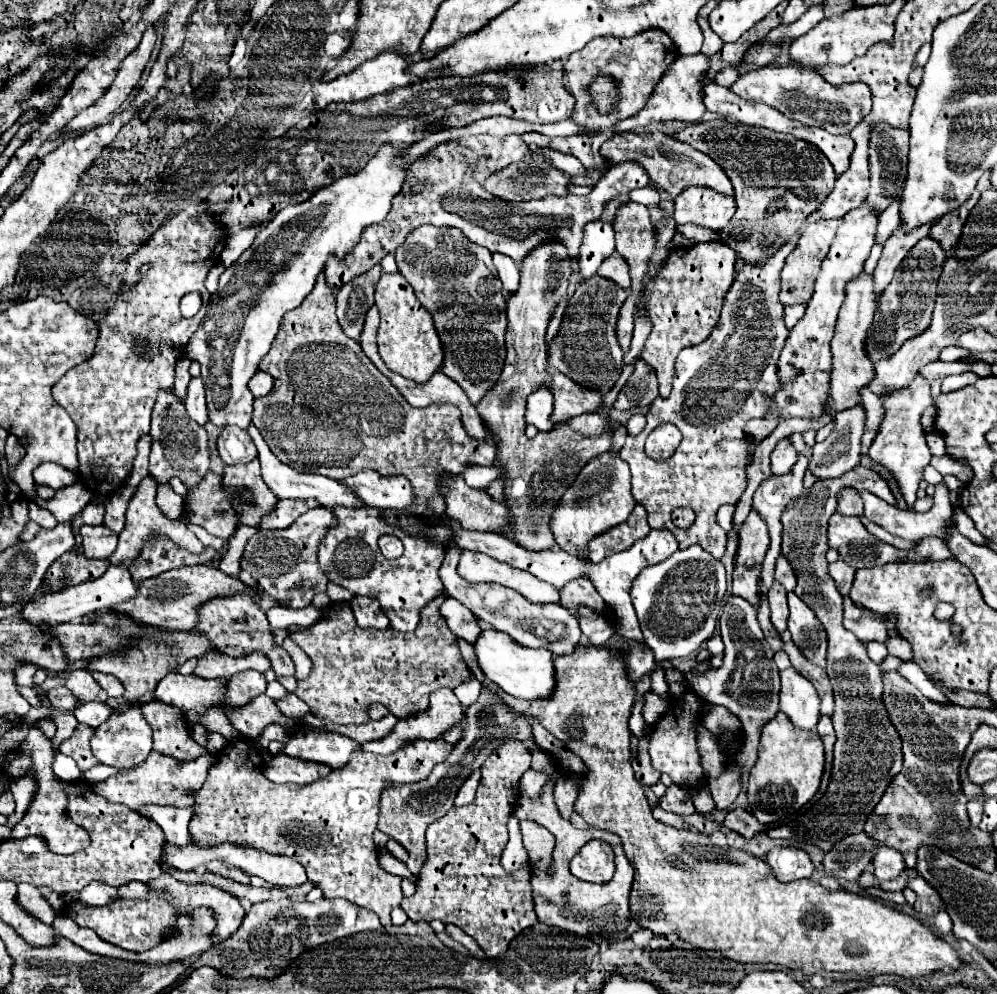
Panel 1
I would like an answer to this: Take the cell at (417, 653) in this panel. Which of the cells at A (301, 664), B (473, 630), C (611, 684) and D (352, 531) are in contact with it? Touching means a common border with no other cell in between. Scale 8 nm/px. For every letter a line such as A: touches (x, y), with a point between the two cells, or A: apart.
A: touches (305, 654)
B: touches (445, 619)
C: touches (461, 654)
D: touches (419, 616)

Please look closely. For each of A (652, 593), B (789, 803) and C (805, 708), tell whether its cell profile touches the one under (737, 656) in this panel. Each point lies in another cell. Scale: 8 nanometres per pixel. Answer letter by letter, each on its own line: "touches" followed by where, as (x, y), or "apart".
A: touches (721, 612)
B: touches (759, 740)
C: touches (780, 686)

